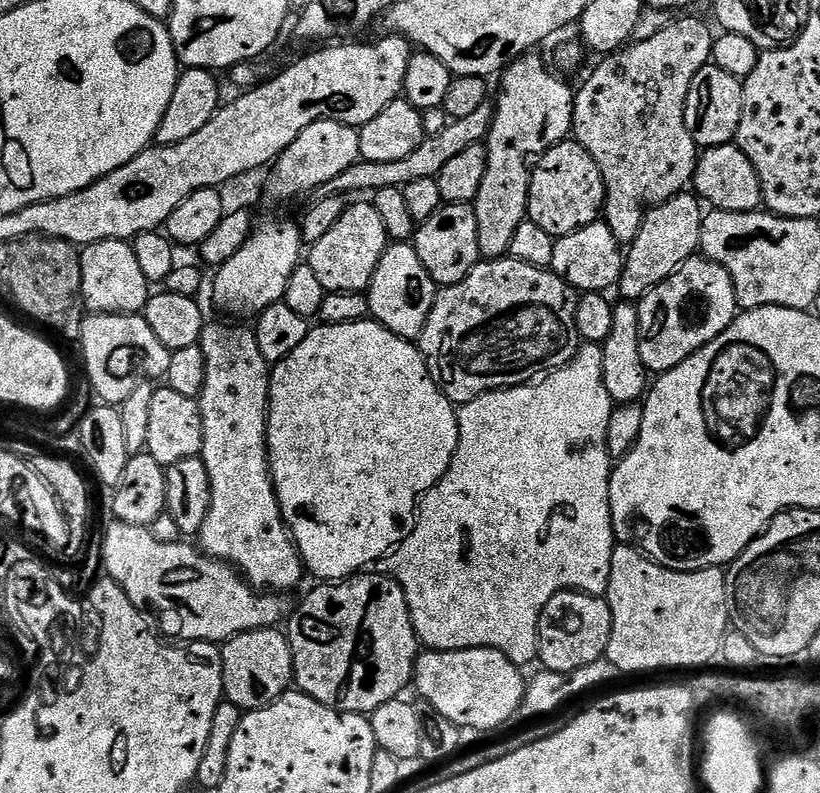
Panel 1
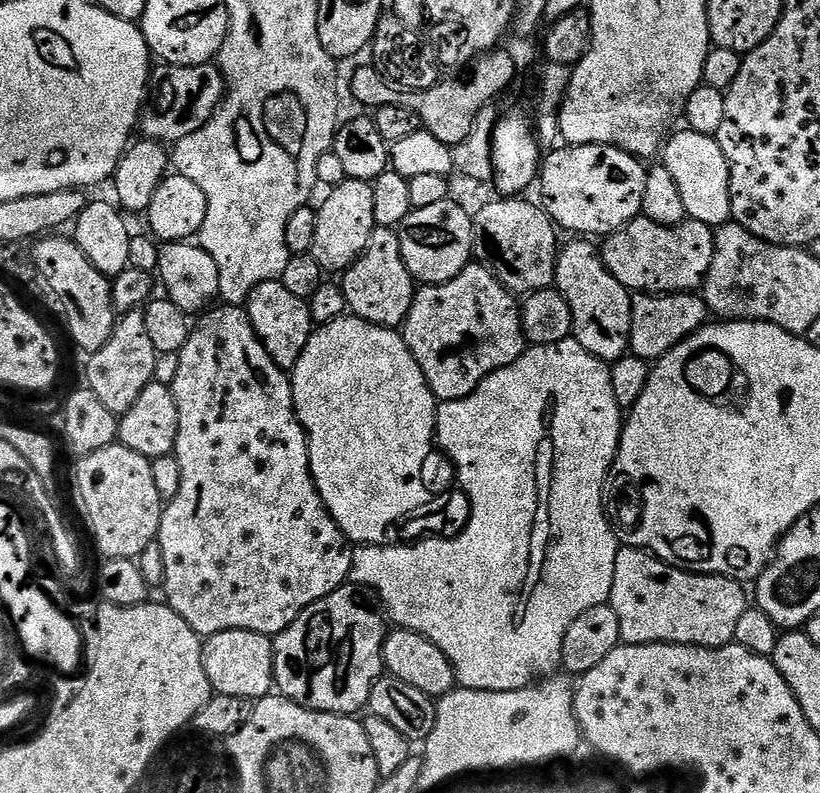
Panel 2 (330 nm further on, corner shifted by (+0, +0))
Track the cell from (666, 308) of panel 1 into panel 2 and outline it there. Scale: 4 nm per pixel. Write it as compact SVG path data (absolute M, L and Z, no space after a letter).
M669 292L633 295L631 355L655 362L682 343L687 336L692 336L699 328L704 327L709 316L708 306L700 294Z

